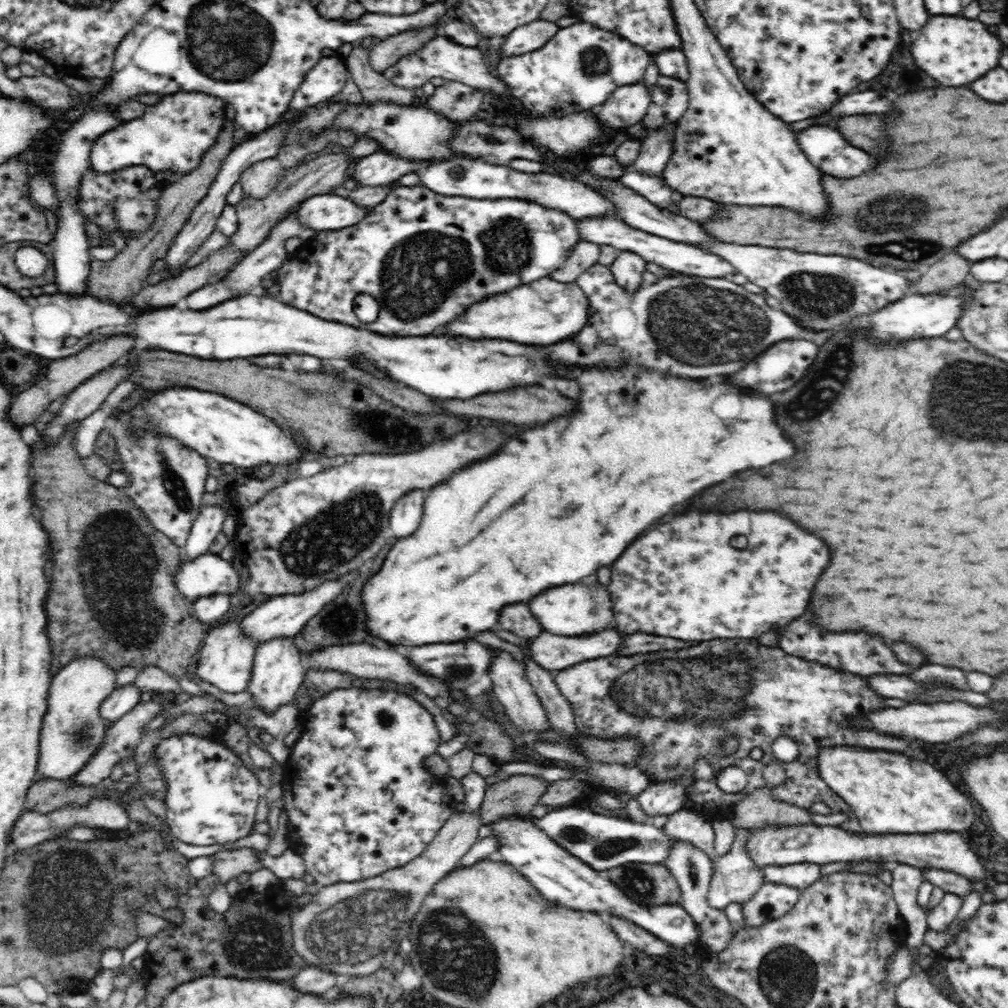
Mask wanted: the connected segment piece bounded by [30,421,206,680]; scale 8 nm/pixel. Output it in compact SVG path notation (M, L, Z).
M74 421L67 426L68 431L64 431L60 438L51 445L44 443L40 437L40 430L37 432L37 437L32 445L32 494L30 499L34 501L34 509L32 514L38 519L46 529L51 548L51 556L53 557L53 564L50 570L51 590L46 602L44 602L44 609L46 609L46 617L48 618L47 634L48 641L50 641L50 648L52 649L52 660L50 660L50 674L54 676L60 668L66 666L71 660L78 657L94 657L99 658L106 663L110 669L117 672L123 666L133 666L141 671L145 666L157 666L166 671L170 676L178 680L186 673L186 667L192 662L196 661L199 649L201 648L204 633L206 633L206 626L202 626L199 618L196 617L193 602L186 600L184 595L180 594L178 587L176 587L176 574L180 570L180 566L184 563L184 555L182 548L175 545L173 540L170 540L165 534L156 530L148 520L148 517L142 512L135 502L124 493L120 487L112 486L104 481L97 480L86 471L82 465L82 459L78 455L76 449L72 449L72 436L74 430L80 426L80 421Z

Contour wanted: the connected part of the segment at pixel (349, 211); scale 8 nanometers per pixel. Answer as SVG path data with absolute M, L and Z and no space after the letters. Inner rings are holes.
M333 193L312 195L295 209L304 227L313 231L340 230L366 218L371 208L363 208L348 197Z

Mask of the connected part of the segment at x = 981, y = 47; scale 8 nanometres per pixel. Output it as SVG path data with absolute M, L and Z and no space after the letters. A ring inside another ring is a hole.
M932 16L928 24L917 32L918 38L912 42L912 56L916 66L932 76L940 86L950 88L966 86L984 76L988 70L996 68L1004 47L982 22L958 16Z

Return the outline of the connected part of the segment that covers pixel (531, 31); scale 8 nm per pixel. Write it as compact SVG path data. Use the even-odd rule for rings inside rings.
M538 19L520 26L507 34L503 45L496 50L495 61L504 56L520 56L532 50L538 50L558 31L558 24Z

